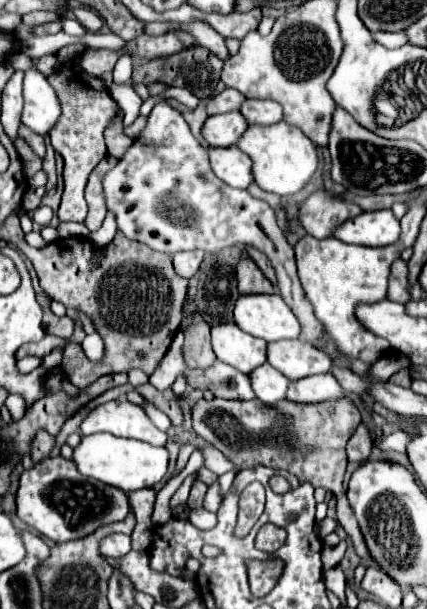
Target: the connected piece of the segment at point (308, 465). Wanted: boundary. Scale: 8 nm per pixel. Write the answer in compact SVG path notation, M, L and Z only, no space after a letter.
M202 398L192 406L194 432L218 448L228 460L236 464L236 468L244 470L262 464L300 476L302 480L314 484L314 488L322 486L330 490L338 498L338 524L342 524L352 538L356 554L362 558L362 562L366 566L374 566L374 560L370 560L358 524L342 492L342 478L348 464L346 442L360 422L358 408L346 398L326 404L294 404L290 400L282 400L276 406L264 406L258 398L250 402Z

